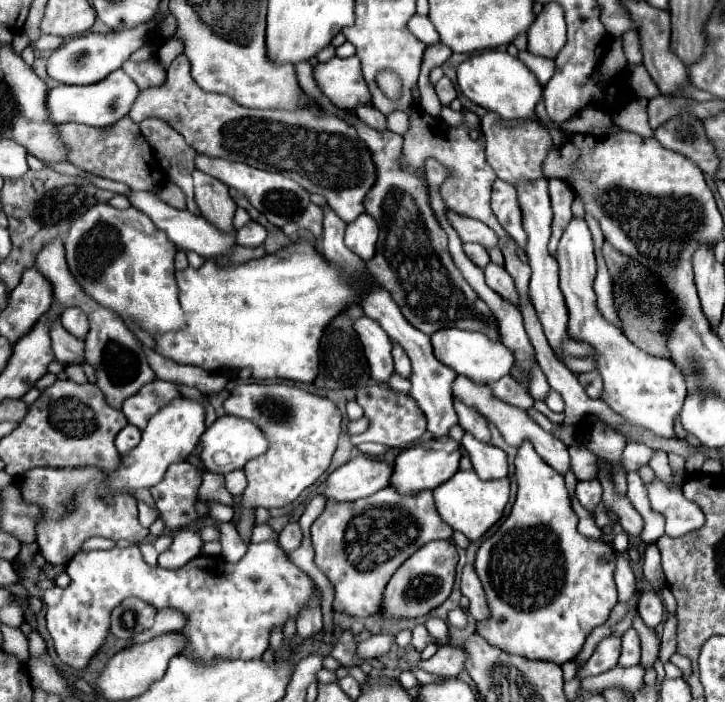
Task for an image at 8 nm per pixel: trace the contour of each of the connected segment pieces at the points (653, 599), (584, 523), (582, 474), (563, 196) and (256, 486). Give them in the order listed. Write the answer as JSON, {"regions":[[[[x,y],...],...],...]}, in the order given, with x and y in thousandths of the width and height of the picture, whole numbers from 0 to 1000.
{"regions":[[[[891,839],[880,853],[880,876],[894,893],[905,893],[916,879],[916,859],[902,839]]],[[[792,707],[788,709],[789,724],[797,734],[797,756],[808,765],[818,768],[826,768],[830,762],[830,755],[818,745],[818,735],[808,735],[808,725],[801,724],[801,719],[796,709]]],[[[797,634],[797,637],[783,637],[786,642],[786,660],[789,660],[789,671],[794,677],[797,685],[803,682],[819,682],[822,679],[822,671],[819,671],[819,654],[822,648],[814,645],[806,634]]],[[[759,255],[759,281],[761,281],[761,301],[764,301],[764,318],[761,318],[761,338],[759,338],[759,363],[767,363],[770,343],[775,335],[775,326],[781,323],[781,295],[789,289],[789,272],[775,269],[781,261],[770,255]]],[[[392,546],[326,548],[309,571],[309,585],[314,591],[350,600],[370,628],[370,642],[337,662],[342,691],[331,708],[331,739],[326,754],[337,771],[345,771],[350,728],[356,722],[378,725],[400,719],[452,668],[472,614],[472,588],[455,568]]]]}

